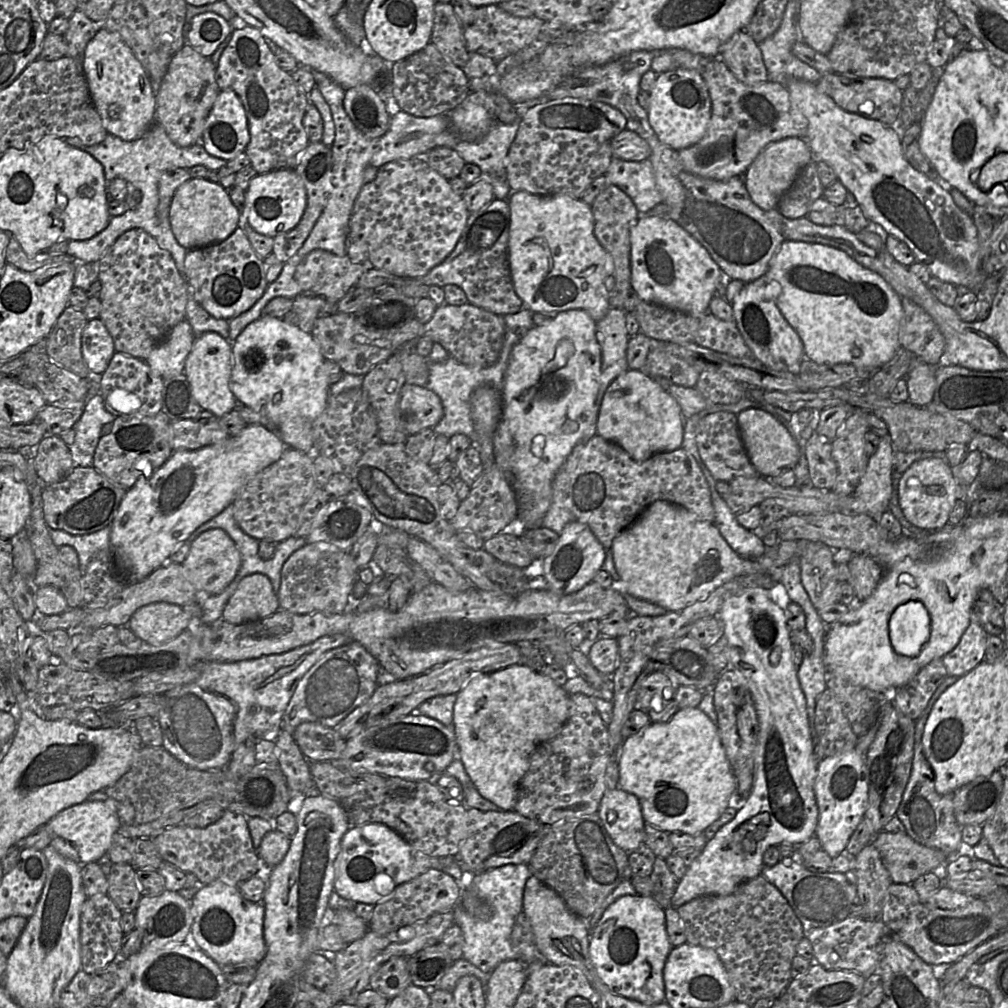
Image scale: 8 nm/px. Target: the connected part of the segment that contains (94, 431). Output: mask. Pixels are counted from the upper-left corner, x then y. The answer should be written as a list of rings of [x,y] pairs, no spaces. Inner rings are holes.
[[[101,394],[87,398],[83,414],[74,426],[74,443],[68,445],[74,466],[93,466],[93,455],[101,438],[102,427],[106,423],[113,423],[115,418],[106,410]]]

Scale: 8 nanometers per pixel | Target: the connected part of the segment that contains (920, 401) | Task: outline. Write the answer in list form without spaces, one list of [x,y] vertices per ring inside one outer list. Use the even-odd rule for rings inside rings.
[[[923,362],[908,372],[906,376],[908,402],[922,407],[932,401],[936,385],[936,367]]]

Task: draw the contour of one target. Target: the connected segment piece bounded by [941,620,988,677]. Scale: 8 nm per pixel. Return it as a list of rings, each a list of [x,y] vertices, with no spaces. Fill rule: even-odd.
[[[971,620],[957,646],[941,658],[948,675],[962,677],[981,664],[985,660],[987,637],[983,627]]]

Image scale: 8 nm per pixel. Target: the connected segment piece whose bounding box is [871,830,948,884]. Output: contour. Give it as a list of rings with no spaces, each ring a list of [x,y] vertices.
[[[880,831],[871,842],[879,851],[892,882],[912,884],[919,876],[944,864],[947,855],[915,842],[904,833]]]

